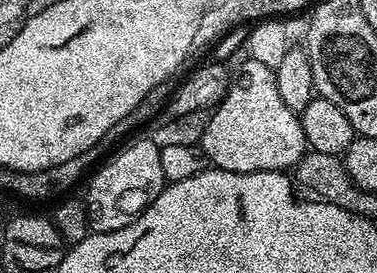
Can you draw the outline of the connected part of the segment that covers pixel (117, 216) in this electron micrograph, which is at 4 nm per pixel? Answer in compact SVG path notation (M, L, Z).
M149 136L137 138L130 140L135 142L127 141L121 148L115 149L111 153L115 154L111 158L109 155L89 175L91 178L86 186L84 205L86 220L91 231L103 234L124 228L130 223L130 219L137 218L145 210L146 205L162 191L162 187L167 185L160 165L158 146L152 144Z

